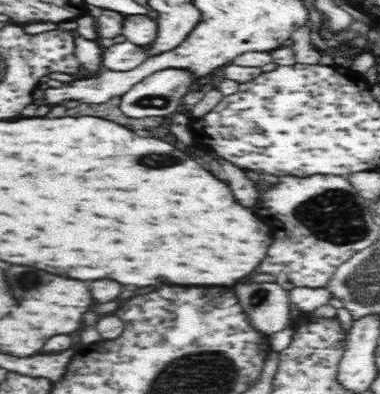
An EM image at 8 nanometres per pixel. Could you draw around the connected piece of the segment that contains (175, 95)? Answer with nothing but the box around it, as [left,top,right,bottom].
[120,68,196,116]

